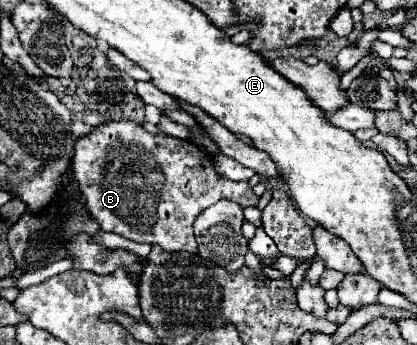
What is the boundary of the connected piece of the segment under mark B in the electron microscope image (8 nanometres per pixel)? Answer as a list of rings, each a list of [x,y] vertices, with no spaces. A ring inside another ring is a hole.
[[[134,121],[100,125],[90,135],[80,137],[74,151],[72,175],[86,197],[90,215],[104,231],[118,233],[136,243],[196,253],[192,223],[206,207],[220,199],[232,199],[242,207],[258,205],[258,197],[246,181],[236,183],[216,175],[212,157],[192,141],[152,135]]]

